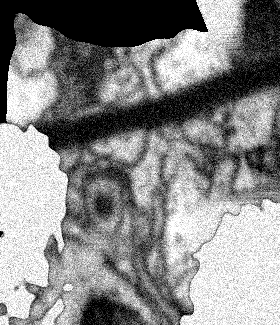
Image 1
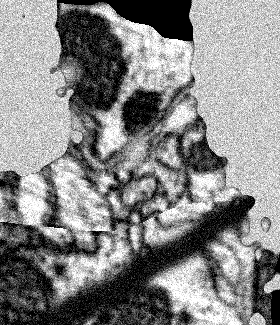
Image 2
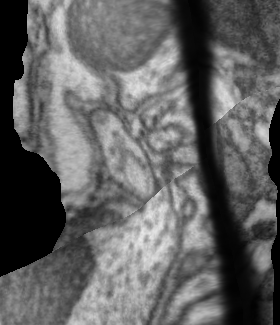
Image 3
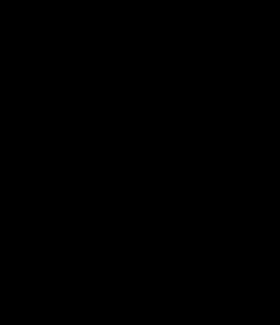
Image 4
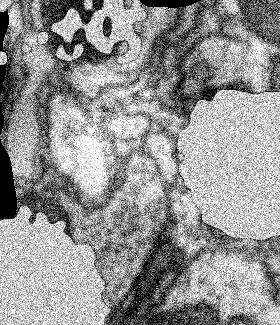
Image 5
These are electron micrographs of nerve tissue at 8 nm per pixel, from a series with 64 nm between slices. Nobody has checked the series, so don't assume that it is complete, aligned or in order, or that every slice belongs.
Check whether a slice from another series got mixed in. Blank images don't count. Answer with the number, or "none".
none

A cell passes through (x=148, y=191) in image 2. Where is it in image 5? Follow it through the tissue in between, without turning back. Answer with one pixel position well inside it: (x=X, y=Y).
(x=125, y=127)

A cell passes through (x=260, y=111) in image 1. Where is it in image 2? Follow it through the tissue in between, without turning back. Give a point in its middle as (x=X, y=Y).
(x=83, y=212)

